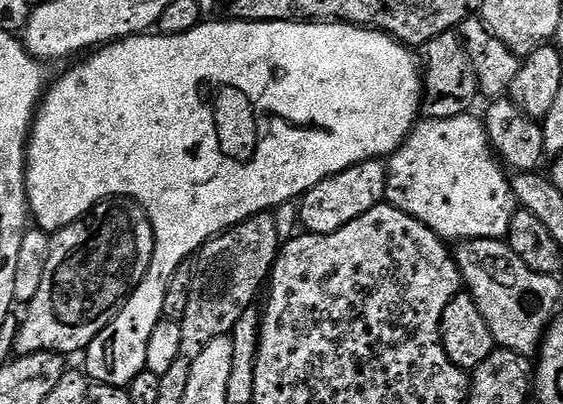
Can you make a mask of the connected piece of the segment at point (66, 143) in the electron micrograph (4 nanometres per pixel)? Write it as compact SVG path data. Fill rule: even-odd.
M226 19L227 21L211 21L201 23L193 31L182 33L181 35L136 35L134 37L124 37L117 41L112 41L110 45L96 48L90 54L88 61L83 61L80 65L72 67L68 73L63 73L59 78L50 82L49 88L43 94L43 100L39 103L39 108L35 115L35 120L31 122L31 131L27 139L27 208L30 216L33 218L34 224L42 229L48 235L54 235L60 229L64 229L67 225L72 225L78 221L84 213L91 212L94 205L98 205L100 201L108 199L130 199L136 201L145 212L148 219L151 220L153 227L153 235L155 236L155 250L153 251L153 259L149 263L149 267L145 271L145 275L139 280L131 292L131 298L121 307L121 311L115 318L108 323L104 329L97 335L97 339L93 339L93 343L87 346L85 356L87 356L87 366L85 372L92 382L100 385L117 385L126 387L130 381L137 379L139 373L144 372L147 368L147 356L149 355L149 335L153 335L153 327L157 327L159 321L164 320L163 308L165 307L165 291L167 284L173 279L173 275L177 270L184 268L194 258L206 241L211 241L220 233L231 229L237 223L241 223L245 219L249 219L258 213L271 213L281 203L289 203L296 199L302 198L303 194L308 193L313 187L317 187L317 183L321 183L325 179L329 179L333 175L337 175L341 171L345 171L349 167L353 167L357 163L365 163L366 161L374 161L376 159L390 158L392 153L396 153L403 146L403 140L410 135L411 130L417 124L417 118L421 113L423 103L423 75L421 72L420 62L417 60L410 48L399 44L394 37L390 37L387 33L380 33L377 29L368 29L362 25L345 25L342 23L304 23L302 21L274 21L273 23L253 23L252 21L236 21L234 19Z

